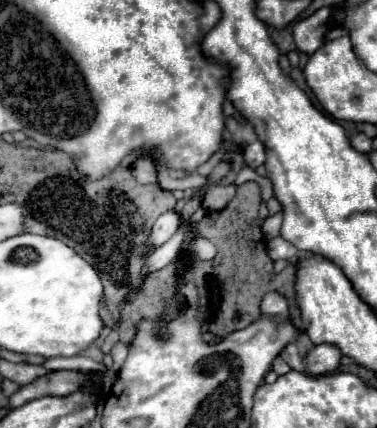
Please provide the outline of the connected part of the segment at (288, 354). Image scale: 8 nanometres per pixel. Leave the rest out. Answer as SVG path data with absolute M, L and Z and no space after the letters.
M288 344L284 350L282 350L282 360L286 362L286 364L290 364L290 368L292 370L298 370L298 372L304 372L304 374L308 374L306 372L306 368L302 366L302 358L300 358L300 354L298 354L298 348L296 348L296 344Z

